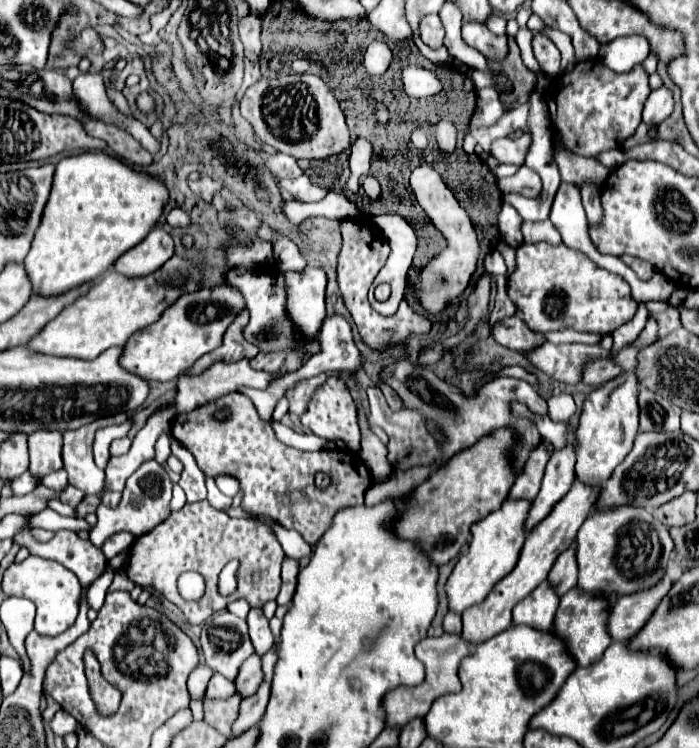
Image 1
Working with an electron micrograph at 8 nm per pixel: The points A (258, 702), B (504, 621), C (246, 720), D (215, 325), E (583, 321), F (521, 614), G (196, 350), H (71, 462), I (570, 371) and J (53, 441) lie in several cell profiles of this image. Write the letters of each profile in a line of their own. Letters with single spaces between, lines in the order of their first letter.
A C
B
D G
E
F
H
I
J

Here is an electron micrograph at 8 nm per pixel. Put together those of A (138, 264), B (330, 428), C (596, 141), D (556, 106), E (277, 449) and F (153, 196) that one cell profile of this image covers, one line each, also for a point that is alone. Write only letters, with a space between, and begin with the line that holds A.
A
B
C D
E
F

